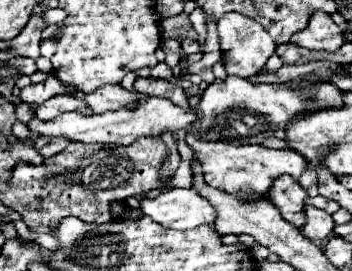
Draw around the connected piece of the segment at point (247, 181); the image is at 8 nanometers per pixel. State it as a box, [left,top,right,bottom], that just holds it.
[186,133,308,201]

